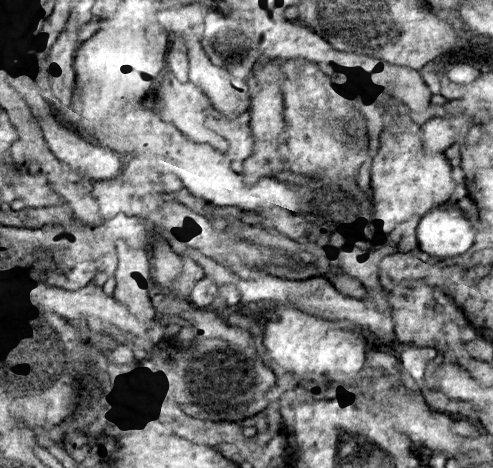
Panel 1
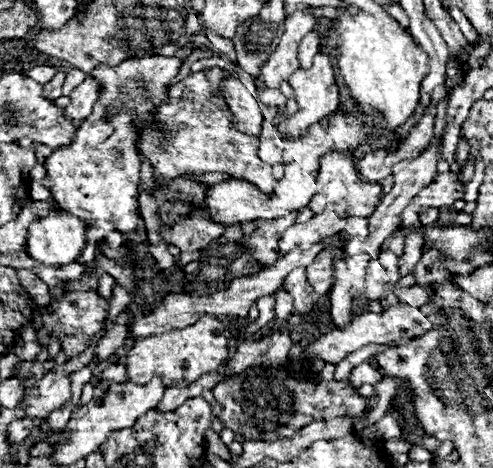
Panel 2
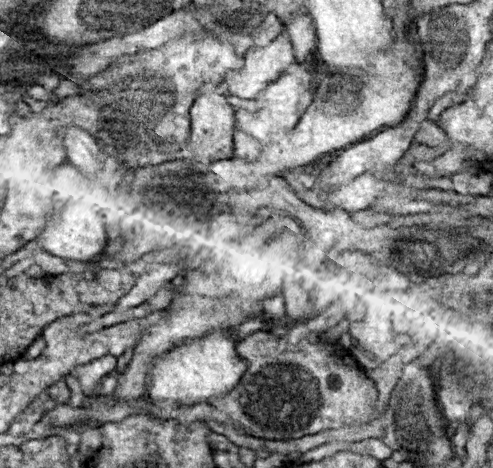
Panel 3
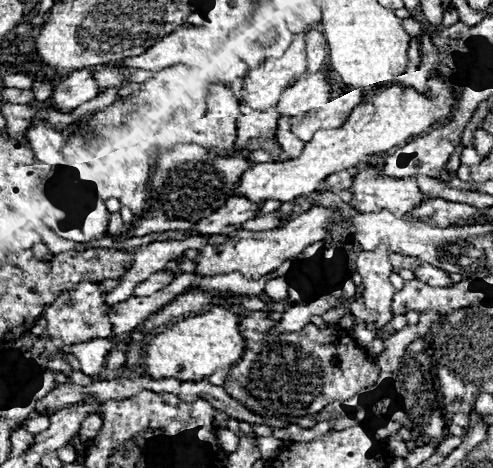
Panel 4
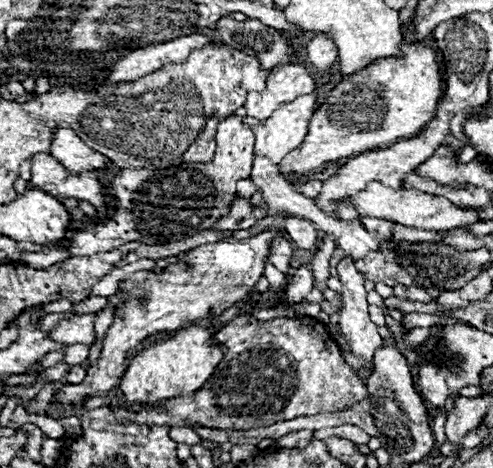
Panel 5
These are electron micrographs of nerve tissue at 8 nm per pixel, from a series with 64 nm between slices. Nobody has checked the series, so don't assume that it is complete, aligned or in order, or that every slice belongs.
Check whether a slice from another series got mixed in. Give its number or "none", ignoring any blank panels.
none

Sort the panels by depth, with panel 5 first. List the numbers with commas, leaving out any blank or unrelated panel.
5, 3, 4, 1, 2

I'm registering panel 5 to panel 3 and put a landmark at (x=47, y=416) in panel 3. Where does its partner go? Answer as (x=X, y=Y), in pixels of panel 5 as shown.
(x=22, y=404)

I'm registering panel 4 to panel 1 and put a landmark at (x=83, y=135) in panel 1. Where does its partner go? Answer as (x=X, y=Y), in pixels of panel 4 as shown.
(x=423, y=131)

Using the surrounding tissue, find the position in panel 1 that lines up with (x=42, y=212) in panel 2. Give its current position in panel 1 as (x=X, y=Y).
(x=454, y=213)

